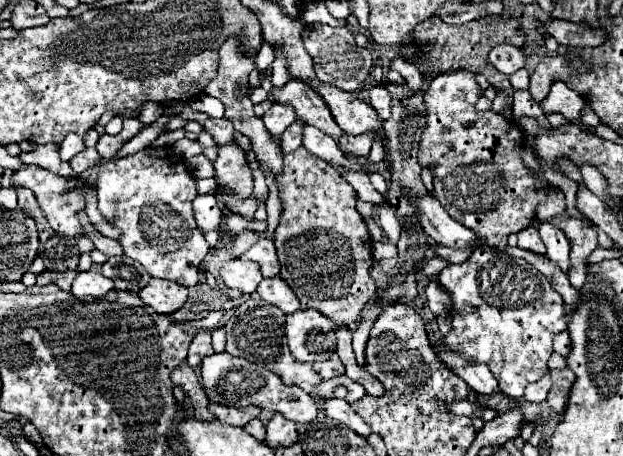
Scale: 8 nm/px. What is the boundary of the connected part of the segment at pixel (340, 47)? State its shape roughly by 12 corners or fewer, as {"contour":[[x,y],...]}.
{"contour":[[305,26],[317,78],[359,92],[371,58],[345,26]]}

